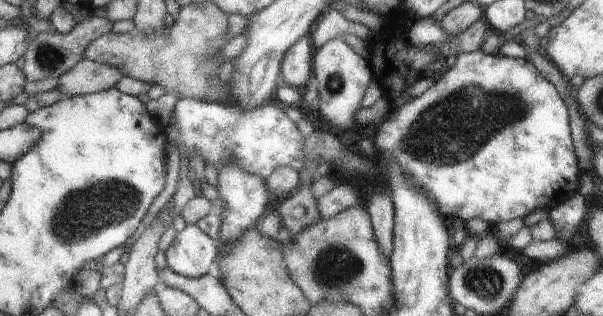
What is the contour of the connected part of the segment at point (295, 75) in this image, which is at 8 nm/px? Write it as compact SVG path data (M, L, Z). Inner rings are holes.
M307 34L293 43L280 64L280 78L283 85L305 86L312 80L313 45Z

